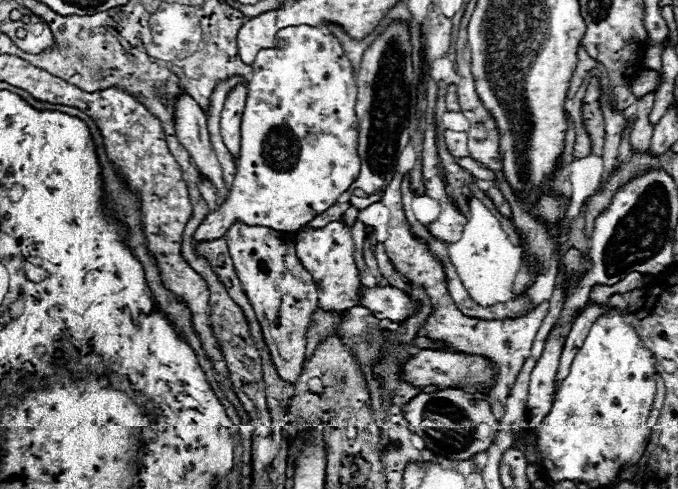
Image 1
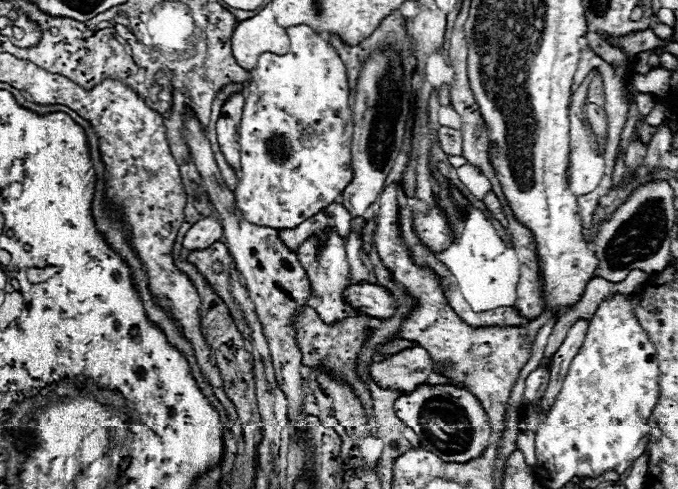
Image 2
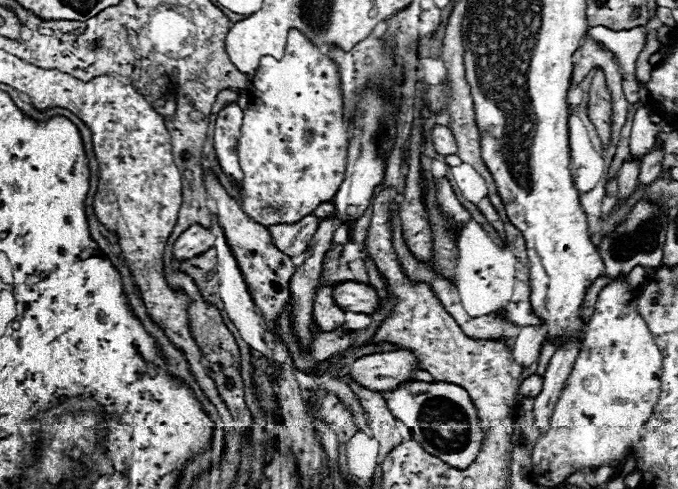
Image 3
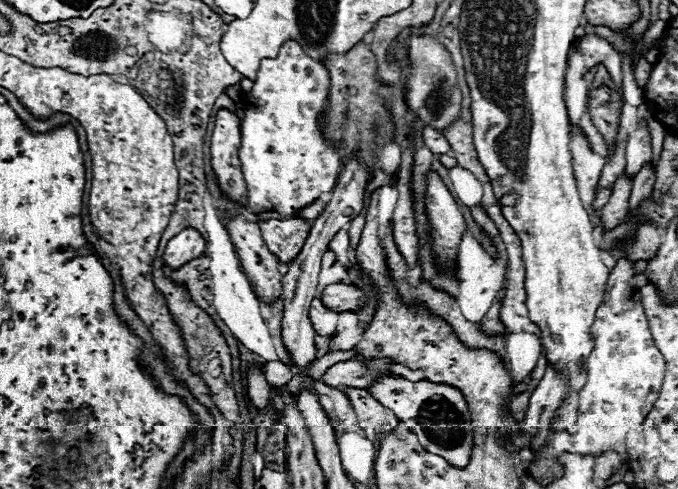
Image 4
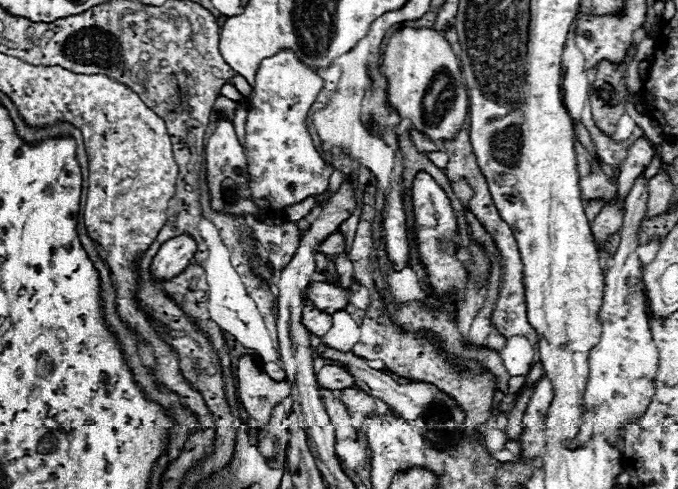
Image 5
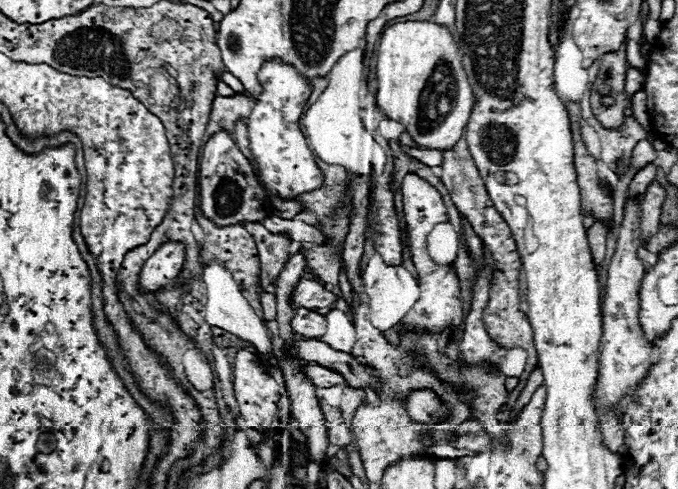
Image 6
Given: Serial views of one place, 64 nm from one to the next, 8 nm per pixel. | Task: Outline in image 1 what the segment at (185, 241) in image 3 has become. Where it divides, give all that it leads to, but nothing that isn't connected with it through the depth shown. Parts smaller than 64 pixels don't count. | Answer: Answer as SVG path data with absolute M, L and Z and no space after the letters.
M306 24L280 30L278 38L286 40L286 46L260 50L252 64L240 128L242 142L240 156L236 160L236 178L226 202L208 214L196 230L196 240L220 238L234 222L268 226L282 232L298 232L318 214L328 210L360 174L358 118L354 110L358 86L354 80L352 62L346 58L338 38Z

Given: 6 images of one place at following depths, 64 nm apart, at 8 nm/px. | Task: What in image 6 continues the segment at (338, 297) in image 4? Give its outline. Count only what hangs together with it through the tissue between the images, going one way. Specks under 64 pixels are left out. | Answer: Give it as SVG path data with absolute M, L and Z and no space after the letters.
M302 280L294 290L294 306L318 310L320 314L328 314L336 304L334 292L326 290L318 280Z

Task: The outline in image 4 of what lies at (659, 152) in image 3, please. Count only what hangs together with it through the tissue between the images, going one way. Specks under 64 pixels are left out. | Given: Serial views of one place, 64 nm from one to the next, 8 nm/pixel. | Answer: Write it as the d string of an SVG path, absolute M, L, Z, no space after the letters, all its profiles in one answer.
M652 160L646 162L640 172L634 176L634 188L632 188L632 196L630 196L630 210L638 210L640 202L650 196L652 188L654 188L654 182L656 182L656 168L652 166Z

